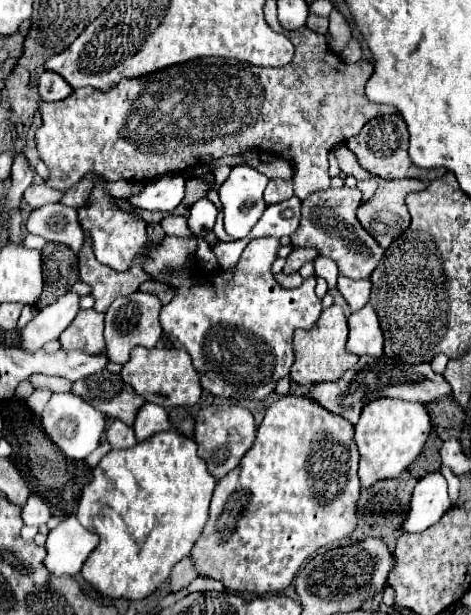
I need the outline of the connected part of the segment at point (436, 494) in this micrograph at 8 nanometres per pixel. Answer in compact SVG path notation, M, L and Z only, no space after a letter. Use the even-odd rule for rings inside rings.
M439 471L427 473L413 489L411 509L403 529L407 533L419 533L437 523L449 507L445 477Z

